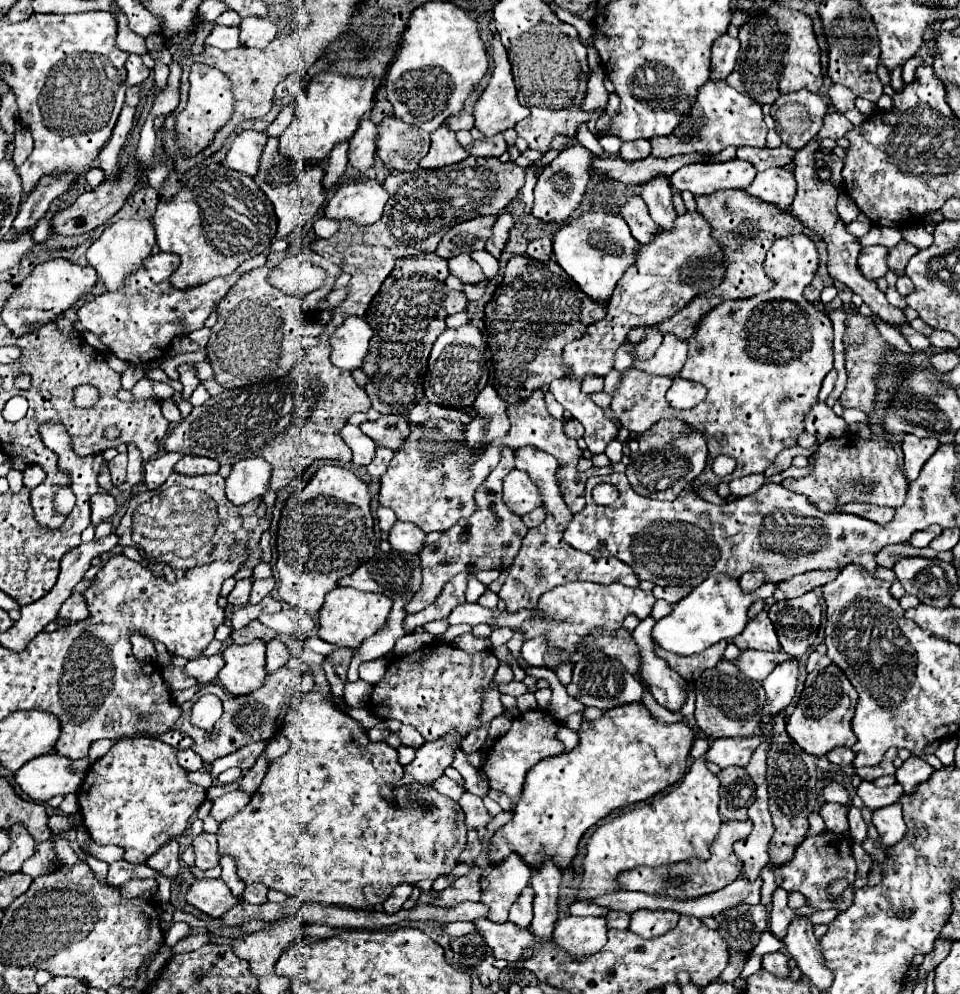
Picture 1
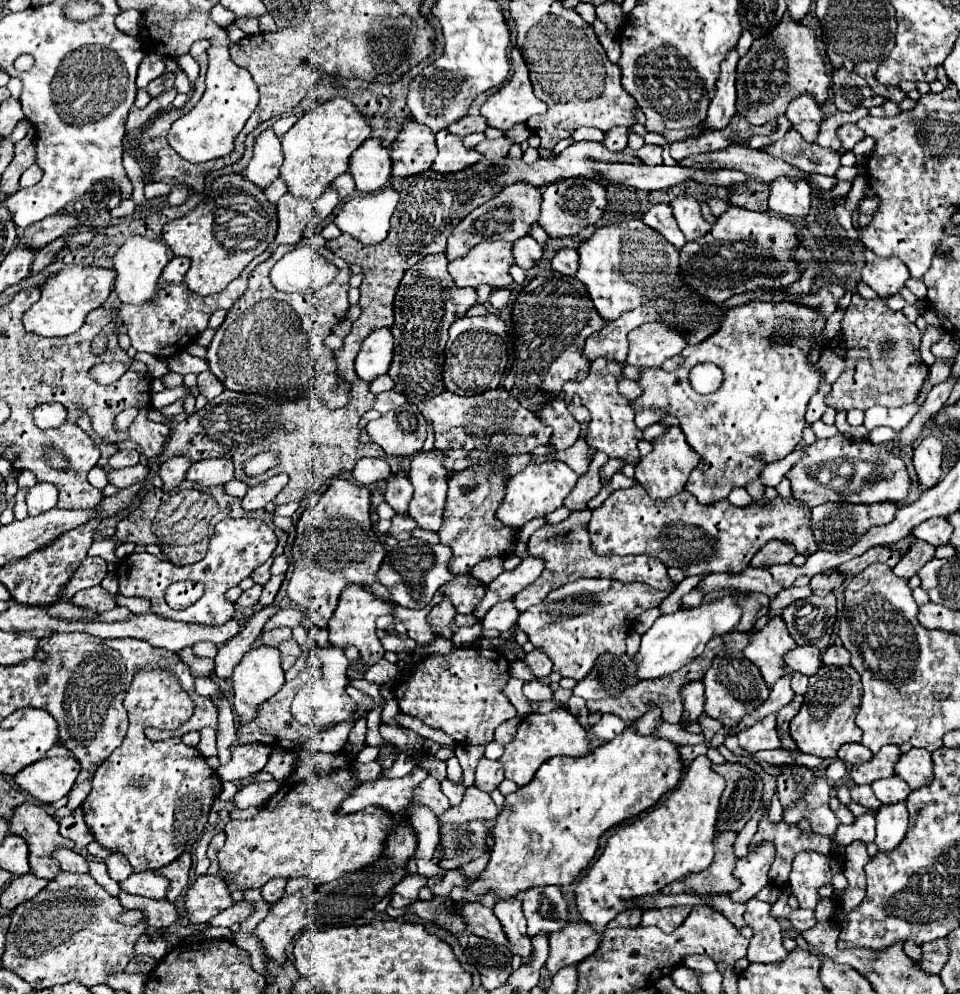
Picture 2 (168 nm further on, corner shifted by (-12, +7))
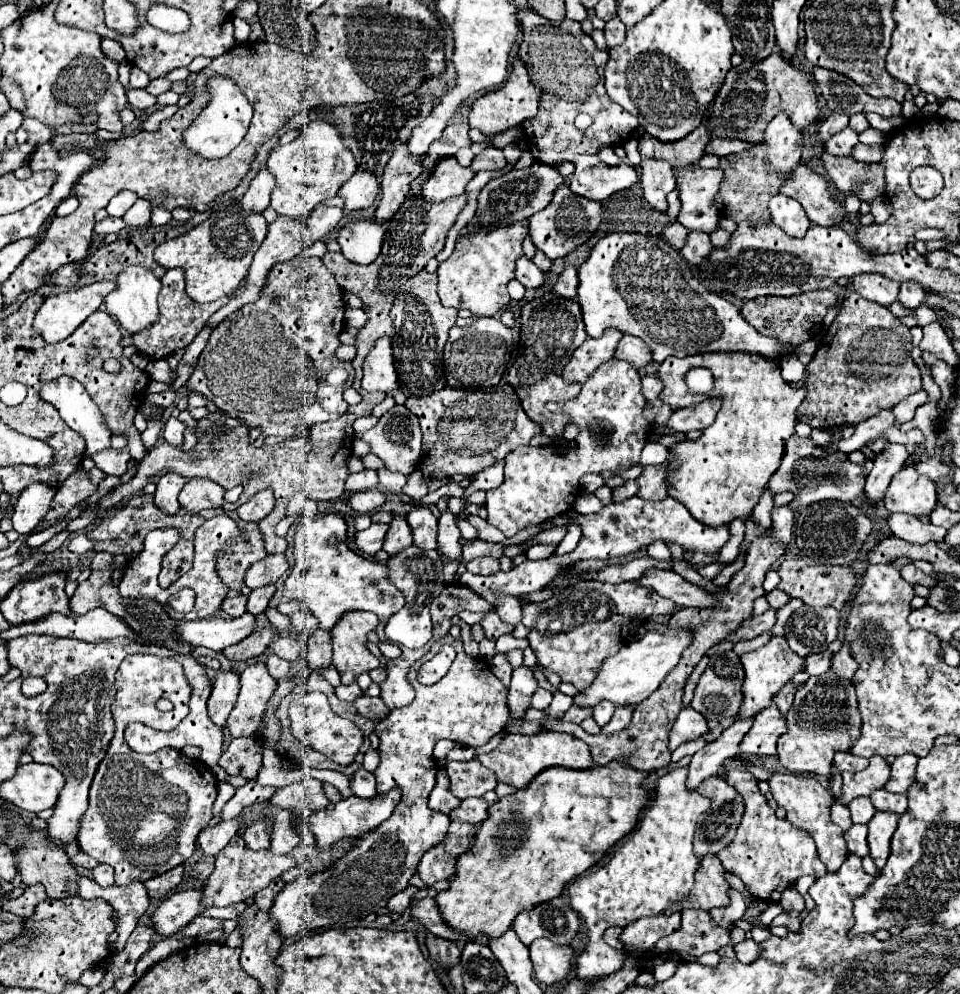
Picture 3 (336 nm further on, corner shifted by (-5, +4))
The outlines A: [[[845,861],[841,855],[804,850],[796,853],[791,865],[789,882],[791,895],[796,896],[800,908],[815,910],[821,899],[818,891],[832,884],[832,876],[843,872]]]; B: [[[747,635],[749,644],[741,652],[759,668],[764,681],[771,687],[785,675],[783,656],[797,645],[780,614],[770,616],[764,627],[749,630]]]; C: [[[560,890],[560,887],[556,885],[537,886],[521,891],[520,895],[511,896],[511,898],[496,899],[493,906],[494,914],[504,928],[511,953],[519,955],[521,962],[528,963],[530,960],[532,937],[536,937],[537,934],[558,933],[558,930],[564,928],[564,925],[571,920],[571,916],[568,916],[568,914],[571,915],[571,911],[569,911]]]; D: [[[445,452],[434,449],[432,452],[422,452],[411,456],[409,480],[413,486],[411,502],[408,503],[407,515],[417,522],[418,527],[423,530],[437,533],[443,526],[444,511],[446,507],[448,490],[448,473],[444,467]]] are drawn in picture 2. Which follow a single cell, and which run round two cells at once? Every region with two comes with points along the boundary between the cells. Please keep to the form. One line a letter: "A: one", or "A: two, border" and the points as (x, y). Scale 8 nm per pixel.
A: one
B: one
C: two, border (520, 895), (521, 909), (526, 921), (526, 932), (531, 938)
D: one

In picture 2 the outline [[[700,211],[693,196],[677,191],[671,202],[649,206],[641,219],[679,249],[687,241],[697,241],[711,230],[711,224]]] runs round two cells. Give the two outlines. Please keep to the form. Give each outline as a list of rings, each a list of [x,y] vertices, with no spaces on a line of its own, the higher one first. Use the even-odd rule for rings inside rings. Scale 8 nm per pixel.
[[[677,191],[669,204],[687,241],[697,241],[711,230],[711,224],[703,218],[700,205],[693,196]]]
[[[657,203],[649,206],[641,219],[645,225],[659,232],[667,242],[672,243],[676,248],[682,248],[686,244],[686,237],[678,227],[669,203]]]

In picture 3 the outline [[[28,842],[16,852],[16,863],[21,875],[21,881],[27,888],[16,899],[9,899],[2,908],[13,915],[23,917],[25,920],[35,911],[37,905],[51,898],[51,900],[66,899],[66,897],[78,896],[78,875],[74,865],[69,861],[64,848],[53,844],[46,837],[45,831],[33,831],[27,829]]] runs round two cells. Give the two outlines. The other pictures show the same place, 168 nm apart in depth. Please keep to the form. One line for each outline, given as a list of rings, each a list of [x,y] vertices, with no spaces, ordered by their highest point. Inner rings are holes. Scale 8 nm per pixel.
[[[27,829],[28,842],[16,852],[16,863],[23,885],[44,885],[48,898],[51,900],[66,899],[78,896],[78,875],[74,865],[69,861],[64,848],[53,844],[46,837],[45,831]]]
[[[30,885],[20,897],[9,899],[2,908],[26,920],[33,915],[37,905],[45,901],[45,899],[48,899],[48,896],[44,885]]]

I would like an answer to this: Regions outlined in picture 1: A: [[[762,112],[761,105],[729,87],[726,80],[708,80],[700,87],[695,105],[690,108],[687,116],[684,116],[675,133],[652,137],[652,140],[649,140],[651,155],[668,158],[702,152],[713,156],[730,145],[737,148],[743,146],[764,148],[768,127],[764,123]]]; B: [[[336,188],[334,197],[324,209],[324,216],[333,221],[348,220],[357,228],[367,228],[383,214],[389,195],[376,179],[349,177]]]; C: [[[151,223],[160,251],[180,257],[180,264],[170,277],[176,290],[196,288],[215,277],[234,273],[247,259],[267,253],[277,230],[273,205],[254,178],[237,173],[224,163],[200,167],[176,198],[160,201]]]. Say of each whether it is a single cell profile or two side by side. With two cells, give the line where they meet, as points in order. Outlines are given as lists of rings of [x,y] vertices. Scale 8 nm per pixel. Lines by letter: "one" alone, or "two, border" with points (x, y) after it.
A: one
B: one
C: one

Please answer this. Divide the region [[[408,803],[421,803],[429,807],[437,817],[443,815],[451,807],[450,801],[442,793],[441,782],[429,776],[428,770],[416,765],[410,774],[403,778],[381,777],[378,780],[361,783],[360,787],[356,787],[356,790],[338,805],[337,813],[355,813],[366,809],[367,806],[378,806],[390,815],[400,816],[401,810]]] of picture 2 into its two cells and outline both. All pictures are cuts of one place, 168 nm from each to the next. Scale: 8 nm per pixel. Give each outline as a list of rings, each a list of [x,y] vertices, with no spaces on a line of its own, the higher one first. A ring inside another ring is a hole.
[[[416,765],[403,778],[385,778],[361,783],[337,807],[337,813],[355,813],[367,806],[378,806],[390,815],[400,816],[401,810],[411,803],[415,788],[425,778],[428,770]]]
[[[431,776],[425,778],[415,788],[411,803],[421,803],[421,805],[429,807],[437,817],[443,815],[451,807],[450,801],[442,793],[441,782]]]

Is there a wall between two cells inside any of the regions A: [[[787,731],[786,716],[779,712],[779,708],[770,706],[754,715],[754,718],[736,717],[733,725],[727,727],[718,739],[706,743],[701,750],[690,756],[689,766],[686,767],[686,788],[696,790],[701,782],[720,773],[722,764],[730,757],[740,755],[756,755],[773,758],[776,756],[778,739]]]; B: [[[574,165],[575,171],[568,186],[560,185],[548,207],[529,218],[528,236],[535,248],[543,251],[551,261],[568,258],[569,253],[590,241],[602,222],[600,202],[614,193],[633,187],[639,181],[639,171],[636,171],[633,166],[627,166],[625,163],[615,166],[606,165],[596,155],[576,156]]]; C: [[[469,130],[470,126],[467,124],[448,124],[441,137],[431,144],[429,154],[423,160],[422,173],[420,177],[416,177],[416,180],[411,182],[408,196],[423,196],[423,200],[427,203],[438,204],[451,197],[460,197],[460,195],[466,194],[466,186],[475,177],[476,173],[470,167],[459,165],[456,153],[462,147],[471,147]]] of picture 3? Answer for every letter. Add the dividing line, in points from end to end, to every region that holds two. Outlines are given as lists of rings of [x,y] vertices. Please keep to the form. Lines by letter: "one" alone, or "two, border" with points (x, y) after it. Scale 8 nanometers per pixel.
A: two, border (753, 718), (752, 724), (738, 745), (741, 754)
B: two, border (568, 186), (580, 196), (599, 202)
C: two, border (455, 157), (442, 157), (433, 166), (429, 176), (421, 185), (422, 195)

